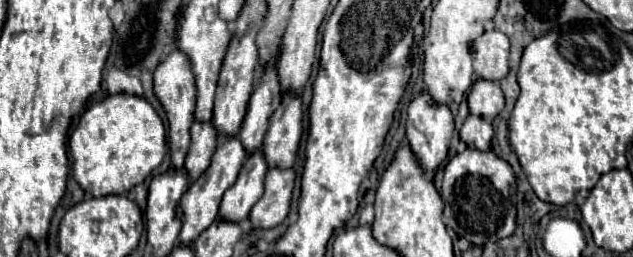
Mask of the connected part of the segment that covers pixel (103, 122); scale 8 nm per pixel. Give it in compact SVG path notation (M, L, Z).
M131 94L107 96L85 110L79 126L68 137L73 178L95 198L109 194L125 196L133 186L141 184L167 154L163 132L161 118L145 98Z

